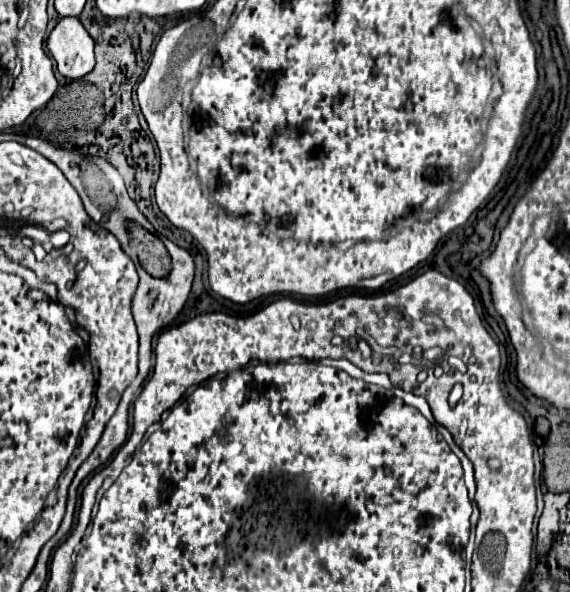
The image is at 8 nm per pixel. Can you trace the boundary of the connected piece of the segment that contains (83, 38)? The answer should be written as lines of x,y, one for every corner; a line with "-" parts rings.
62,17
48,37
48,51
66,79
80,79
94,69
94,39
78,17

